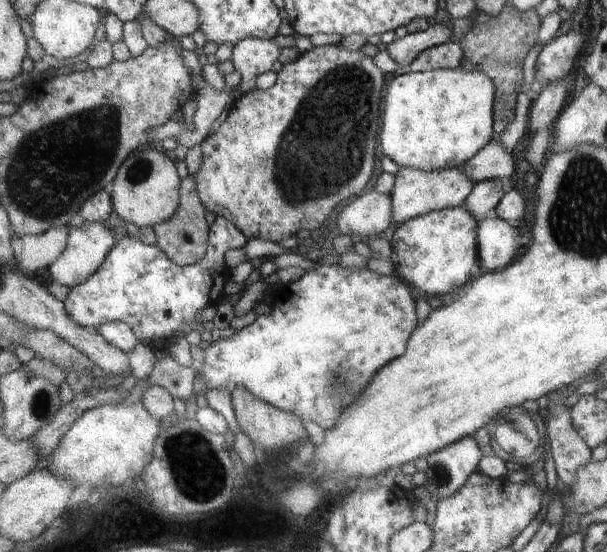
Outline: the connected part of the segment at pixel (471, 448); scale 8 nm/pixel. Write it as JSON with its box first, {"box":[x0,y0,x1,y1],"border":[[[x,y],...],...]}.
{"box":[421,436,482,502],"border":[[[466,436],[423,458],[427,464],[426,482],[421,487],[438,502],[440,498],[456,494],[469,475],[478,469],[482,453],[475,437]]]}

